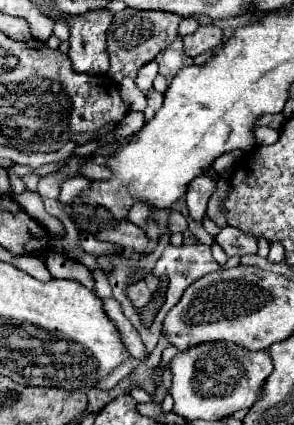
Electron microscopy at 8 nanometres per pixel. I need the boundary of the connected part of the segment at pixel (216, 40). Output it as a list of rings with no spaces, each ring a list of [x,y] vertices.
[[[200,26],[194,34],[184,36],[184,52],[188,56],[198,56],[206,50],[212,50],[222,44],[222,30],[218,26]]]

